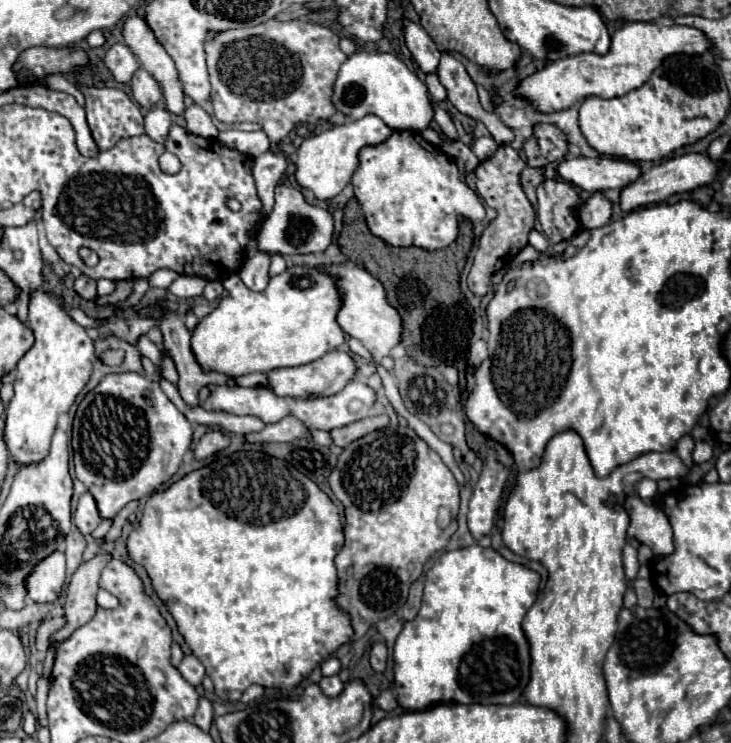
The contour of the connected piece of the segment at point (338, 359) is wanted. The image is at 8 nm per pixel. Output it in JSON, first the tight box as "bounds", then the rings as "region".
{"bounds":[267,350,355,400],"region":[[[333,350],[325,354],[323,358],[297,366],[297,368],[275,368],[267,372],[267,386],[273,390],[275,396],[289,396],[289,398],[301,398],[301,400],[311,400],[311,398],[321,398],[321,396],[333,396],[339,392],[351,378],[355,376],[355,364],[353,358],[345,352]]]}

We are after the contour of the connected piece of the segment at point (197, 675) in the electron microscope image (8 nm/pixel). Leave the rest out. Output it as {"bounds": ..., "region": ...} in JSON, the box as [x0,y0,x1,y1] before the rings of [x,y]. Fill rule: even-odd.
{"bounds":[179,654,205,686],"region":[[[187,654],[181,664],[179,664],[179,672],[183,674],[183,678],[193,684],[193,686],[199,686],[203,676],[205,676],[205,666],[193,656],[193,654]]]}

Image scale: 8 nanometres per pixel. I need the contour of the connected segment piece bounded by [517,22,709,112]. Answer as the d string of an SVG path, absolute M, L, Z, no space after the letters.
M629 22L611 36L611 46L605 56L583 52L551 62L543 70L523 80L517 94L527 96L541 112L565 110L587 96L617 98L639 88L649 74L671 54L703 54L709 48L709 40L695 28L687 26L657 26L651 22Z

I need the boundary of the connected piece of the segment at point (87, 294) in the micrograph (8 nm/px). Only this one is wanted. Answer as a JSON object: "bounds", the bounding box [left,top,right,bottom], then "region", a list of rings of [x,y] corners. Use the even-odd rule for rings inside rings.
{"bounds":[75,274,95,300],"region":[[[81,274],[77,280],[75,280],[75,292],[79,294],[79,296],[83,296],[85,300],[91,300],[91,298],[95,298],[95,280],[93,278],[89,278],[89,276],[85,276],[85,274]]]}

